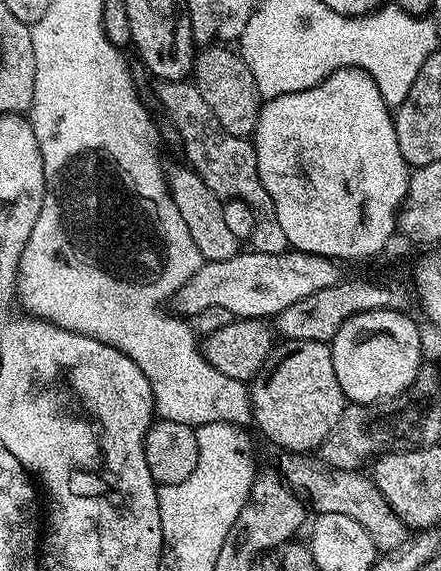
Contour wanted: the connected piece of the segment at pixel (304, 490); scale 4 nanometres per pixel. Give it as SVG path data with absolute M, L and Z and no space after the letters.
M287 452L286 457L282 461L281 476L287 485L303 498L305 504L309 506L315 514L335 513L336 515L344 515L346 519L356 519L356 523L360 523L360 527L364 531L368 531L371 546L382 555L389 555L402 548L408 540L408 530L403 521L398 518L396 511L392 511L392 507L388 507L388 503L384 499L384 495L380 495L380 491L376 487L374 480L362 471L351 471L348 469L332 469L329 465L321 460L315 459L313 456L303 455L300 453Z

